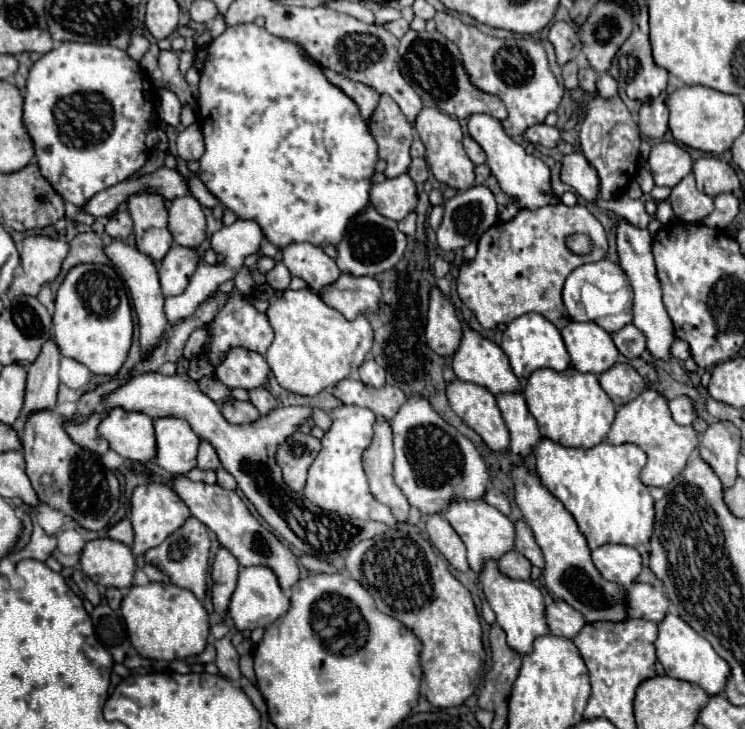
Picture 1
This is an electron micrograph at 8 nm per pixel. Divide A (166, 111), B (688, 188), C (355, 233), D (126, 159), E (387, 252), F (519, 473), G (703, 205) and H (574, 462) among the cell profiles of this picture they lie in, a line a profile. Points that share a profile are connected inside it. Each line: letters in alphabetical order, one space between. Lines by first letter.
A
B G
C E
D
F
H

